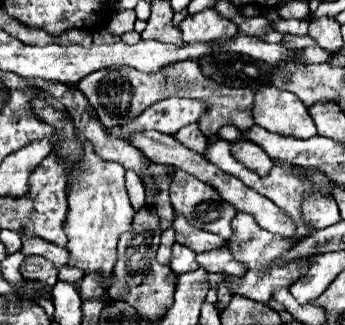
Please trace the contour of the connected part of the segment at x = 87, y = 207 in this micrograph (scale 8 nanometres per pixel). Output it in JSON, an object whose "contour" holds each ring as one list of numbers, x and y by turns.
{"contour":[[89,142,83,144,83,156,79,160,79,172,75,174,75,166,67,184,67,202,69,202,69,212,65,218,65,234,67,234,67,250,71,254,69,264,73,268,87,272,105,272,105,288,109,288,111,278,113,278,113,264,117,262,117,240,121,236,121,232,127,232,133,224,133,206,129,202,127,196,127,188,125,188,125,172,119,172,123,168,119,168,117,164,105,164,105,160,101,160,95,152,93,146]]}

